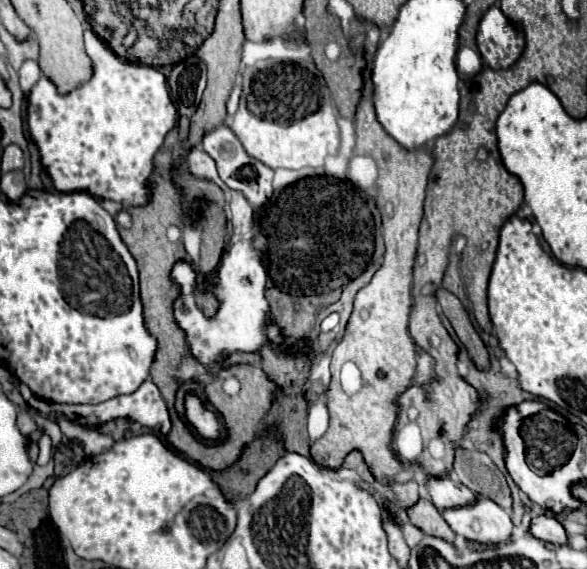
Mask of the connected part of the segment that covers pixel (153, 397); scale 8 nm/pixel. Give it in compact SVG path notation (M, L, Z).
M145 380L135 392L131 394L123 394L123 396L115 396L111 400L105 400L101 404L85 404L85 408L81 408L81 404L51 404L51 402L45 402L37 396L29 398L27 400L27 406L39 410L41 414L59 414L59 416L65 416L69 418L71 422L77 422L81 426L87 426L87 428L97 428L101 426L103 422L109 422L109 420L115 420L115 418L129 418L133 422L139 422L141 426L145 428L161 428L161 433L164 435L171 430L171 420L167 405L161 398L159 388L151 382L151 380Z

